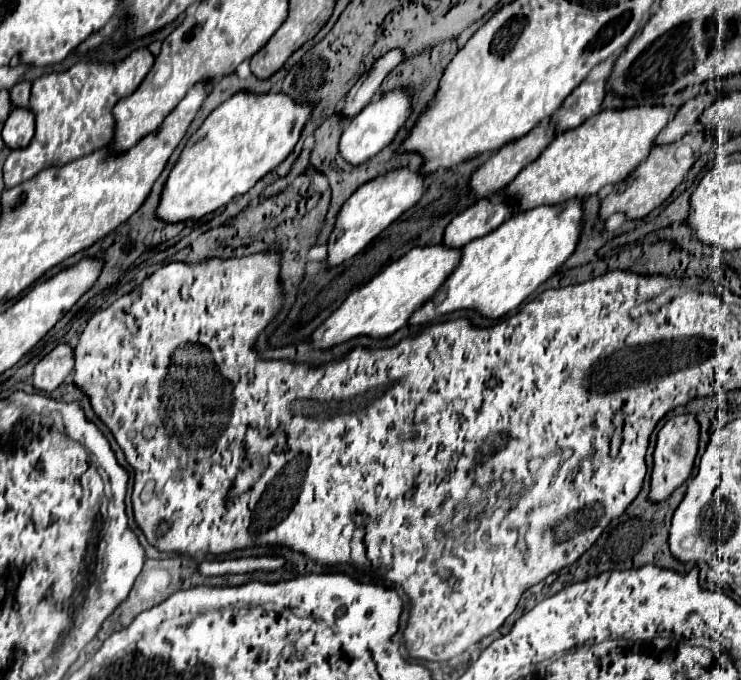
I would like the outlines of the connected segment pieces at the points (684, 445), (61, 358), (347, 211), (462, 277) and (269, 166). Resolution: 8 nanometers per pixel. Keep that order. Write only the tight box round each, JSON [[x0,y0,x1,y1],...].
[[647,415,699,503],[31,345,73,393],[325,169,425,267],[409,199,583,325],[155,93,313,223]]

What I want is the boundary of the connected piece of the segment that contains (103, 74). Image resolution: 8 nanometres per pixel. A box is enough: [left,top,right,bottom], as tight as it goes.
[3,49,155,188]

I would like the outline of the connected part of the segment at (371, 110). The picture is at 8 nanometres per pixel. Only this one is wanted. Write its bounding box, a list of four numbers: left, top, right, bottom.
[339,89,411,165]

